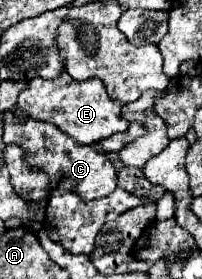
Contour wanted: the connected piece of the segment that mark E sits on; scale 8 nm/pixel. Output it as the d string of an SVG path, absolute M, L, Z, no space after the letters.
M59 74L57 78L31 78L17 98L17 106L27 112L33 120L43 120L55 124L61 132L71 136L77 144L95 144L109 138L115 132L129 128L129 122L121 118L121 102L113 102L105 90L105 84L97 78L77 82L69 74Z

